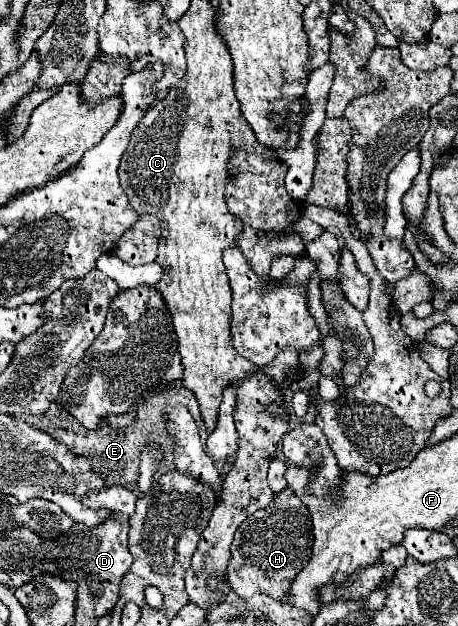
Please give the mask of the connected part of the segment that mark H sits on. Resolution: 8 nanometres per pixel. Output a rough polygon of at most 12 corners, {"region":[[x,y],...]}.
{"region":[[287,487],[235,531],[243,599],[285,599],[309,561],[311,513]]}

